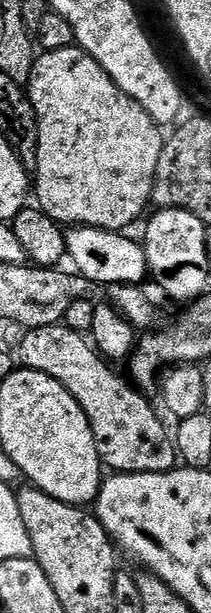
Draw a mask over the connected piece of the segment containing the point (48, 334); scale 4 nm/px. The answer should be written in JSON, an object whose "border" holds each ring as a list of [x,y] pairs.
{"border":[[[57,324],[34,328],[23,336],[20,354],[18,352],[19,365],[25,370],[42,372],[58,380],[58,384],[78,400],[82,412],[86,412],[86,420],[90,420],[101,463],[107,469],[109,466],[109,471],[117,474],[161,474],[177,469],[178,455],[169,427],[168,430],[164,427],[155,408],[144,399],[147,397],[127,377],[119,378],[108,367],[111,365],[104,355],[85,335]]]}

